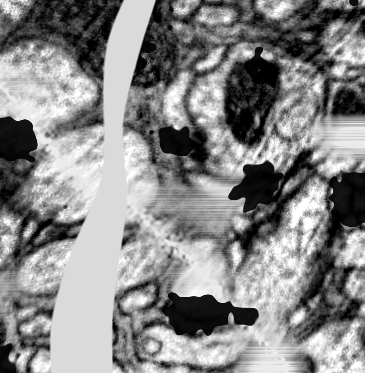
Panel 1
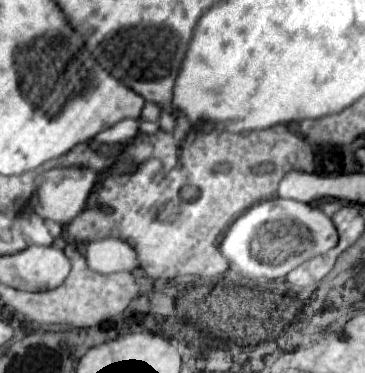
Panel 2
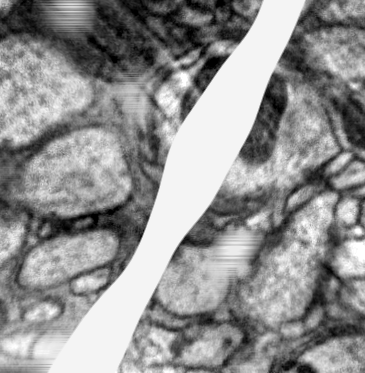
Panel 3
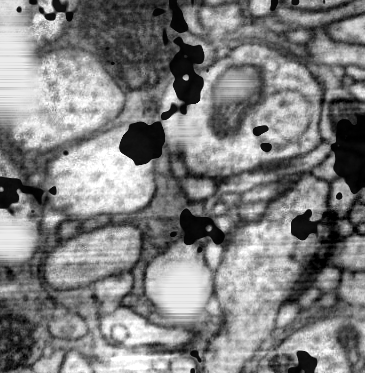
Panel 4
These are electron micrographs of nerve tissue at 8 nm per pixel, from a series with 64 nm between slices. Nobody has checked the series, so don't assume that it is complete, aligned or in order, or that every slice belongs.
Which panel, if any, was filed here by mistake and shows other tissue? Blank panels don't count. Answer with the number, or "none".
2

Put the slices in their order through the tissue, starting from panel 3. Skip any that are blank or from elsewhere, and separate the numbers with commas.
3, 1, 4

